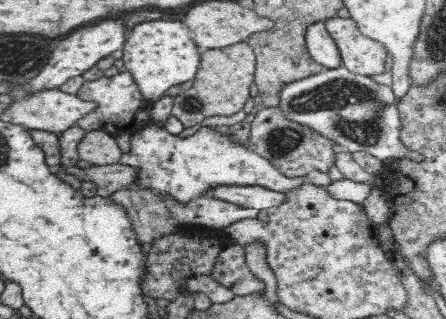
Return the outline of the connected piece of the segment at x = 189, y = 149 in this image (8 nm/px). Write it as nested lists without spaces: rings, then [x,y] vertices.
[[[150,124],[130,138],[130,150],[122,153],[119,161],[140,169],[140,180],[136,187],[149,188],[154,193],[170,195],[178,201],[191,201],[193,197],[217,185],[260,185],[273,191],[285,192],[306,179],[287,178],[274,165],[250,148],[239,145],[213,128],[202,127],[189,137],[175,136],[165,127]]]

